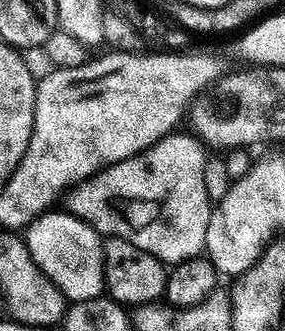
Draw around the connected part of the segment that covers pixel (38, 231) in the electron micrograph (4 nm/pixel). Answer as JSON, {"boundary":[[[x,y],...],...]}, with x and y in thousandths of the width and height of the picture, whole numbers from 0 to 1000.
{"boundary":[[[179,631],[88,689],[84,719],[112,789],[218,876],[235,906],[277,915],[347,900],[372,852],[358,810],[361,713],[228,631]]]}

